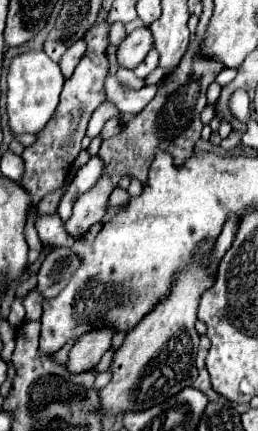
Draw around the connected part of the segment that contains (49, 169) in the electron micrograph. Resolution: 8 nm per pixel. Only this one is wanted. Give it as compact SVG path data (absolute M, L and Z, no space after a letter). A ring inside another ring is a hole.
M102 21L94 25L86 35L84 35L88 49L74 69L72 77L66 79L62 95L60 95L60 105L54 113L54 117L48 121L48 125L40 131L38 141L32 147L26 147L22 153L26 171L20 181L20 185L30 193L32 205L36 205L44 195L50 191L58 189L64 183L64 177L68 173L68 167L74 163L74 159L80 153L80 141L86 135L86 125L90 115L98 105L104 101L104 77L108 73L108 61L106 61L106 45L108 45L108 25Z

